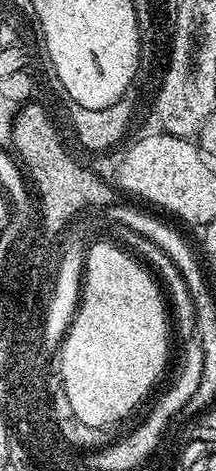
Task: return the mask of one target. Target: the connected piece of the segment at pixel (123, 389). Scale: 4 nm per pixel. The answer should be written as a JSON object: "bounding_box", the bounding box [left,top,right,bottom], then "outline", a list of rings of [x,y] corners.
{"bounding_box":[60,245,170,425],"outline":[[[109,245],[106,250],[96,250],[91,257],[86,258],[84,283],[81,285],[80,303],[70,323],[69,331],[62,341],[60,349],[60,367],[64,380],[64,390],[67,392],[68,401],[72,404],[80,422],[91,425],[105,425],[119,423],[133,413],[140,405],[140,398],[152,392],[154,383],[162,376],[162,371],[166,368],[166,355],[170,352],[170,324],[166,321],[166,304],[162,301],[162,292],[154,285],[154,280],[130,257],[129,251],[123,250],[117,245]]]}

